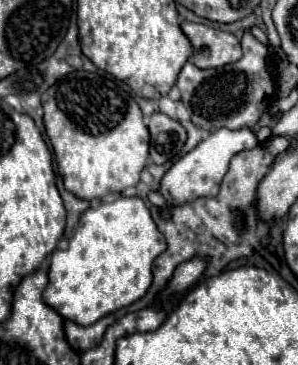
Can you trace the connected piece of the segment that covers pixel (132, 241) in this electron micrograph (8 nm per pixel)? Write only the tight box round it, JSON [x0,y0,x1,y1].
[42,197,166,325]

